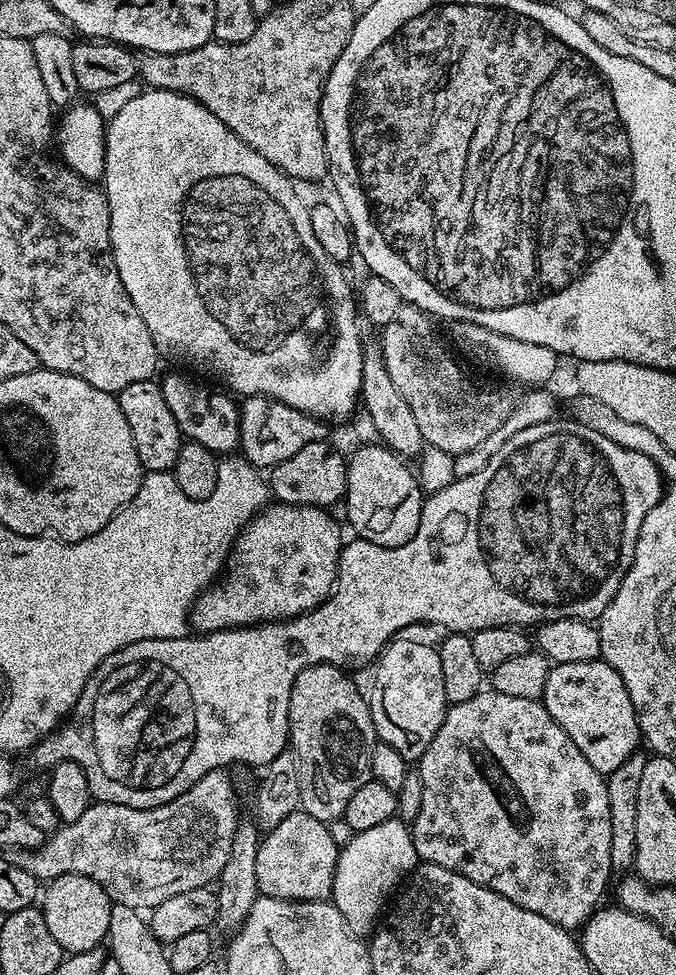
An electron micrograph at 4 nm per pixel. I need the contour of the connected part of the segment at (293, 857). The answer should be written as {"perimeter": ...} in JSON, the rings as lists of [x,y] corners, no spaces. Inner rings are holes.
{"perimeter":[[[297,810],[294,814],[284,818],[274,830],[268,832],[259,843],[256,856],[256,882],[259,893],[283,900],[327,899],[332,893],[334,870],[337,868],[337,854],[340,849],[328,828],[329,825],[325,821],[316,819],[302,810]]]}

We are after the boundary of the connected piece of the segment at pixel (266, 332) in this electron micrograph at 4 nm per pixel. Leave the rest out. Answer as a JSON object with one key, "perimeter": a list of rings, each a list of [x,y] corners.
{"perimeter":[[[158,88],[141,91],[140,96],[134,98],[134,102],[129,102],[115,118],[107,121],[104,138],[102,187],[104,193],[108,196],[108,205],[110,206],[112,253],[114,254],[114,262],[118,266],[118,278],[122,278],[122,286],[126,286],[126,294],[130,294],[130,302],[134,302],[138,314],[142,314],[142,322],[146,322],[146,330],[150,330],[150,338],[154,338],[154,346],[161,357],[169,356],[170,359],[181,360],[182,363],[189,364],[192,368],[201,368],[202,371],[217,376],[225,384],[221,384],[225,389],[231,390],[233,393],[240,392],[241,397],[258,395],[267,396],[269,400],[281,400],[286,406],[294,406],[294,410],[302,410],[306,414],[317,416],[319,420],[325,422],[344,419],[347,421],[357,411],[358,397],[362,386],[362,354],[364,353],[362,331],[360,332],[359,326],[356,325],[356,316],[358,320],[358,300],[354,295],[353,285],[352,288],[348,285],[348,280],[344,277],[343,270],[340,269],[343,267],[337,261],[332,260],[330,254],[326,254],[326,250],[322,250],[318,238],[314,238],[314,230],[310,226],[309,205],[307,203],[304,205],[303,198],[296,193],[297,185],[289,177],[285,176],[279,168],[276,168],[270,162],[266,162],[266,158],[262,158],[262,154],[258,154],[258,150],[246,146],[246,142],[242,142],[238,138],[238,134],[234,134],[225,124],[218,122],[218,118],[214,118],[214,114],[210,114],[210,110],[206,110],[206,106],[202,106],[194,98],[184,96],[181,92],[167,92]]]}

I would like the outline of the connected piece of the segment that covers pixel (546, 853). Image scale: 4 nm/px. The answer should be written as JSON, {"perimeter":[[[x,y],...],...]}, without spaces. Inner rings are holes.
{"perimeter":[[[482,690],[474,694],[474,698],[466,698],[466,702],[451,705],[442,726],[438,726],[438,734],[434,734],[434,742],[430,742],[420,756],[418,771],[422,778],[422,810],[418,810],[418,818],[411,821],[410,827],[414,850],[423,863],[454,870],[470,878],[470,882],[478,882],[478,886],[486,886],[502,894],[502,898],[510,898],[510,902],[522,906],[522,910],[534,910],[534,914],[550,918],[550,922],[558,926],[569,930],[583,929],[592,913],[601,907],[600,899],[608,888],[608,879],[614,876],[610,862],[610,801],[606,798],[606,776],[586,762],[582,750],[570,742],[570,734],[550,718],[550,710],[546,710],[540,700]]]}

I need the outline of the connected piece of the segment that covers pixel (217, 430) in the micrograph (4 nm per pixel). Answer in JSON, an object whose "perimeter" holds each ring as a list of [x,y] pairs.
{"perimeter":[[[168,376],[161,379],[159,385],[166,406],[170,406],[170,414],[174,414],[174,422],[178,422],[181,433],[188,440],[198,442],[217,454],[232,454],[239,449],[240,410],[237,401],[232,401],[233,397],[227,391],[215,392],[204,384],[195,384],[188,376]]]}

